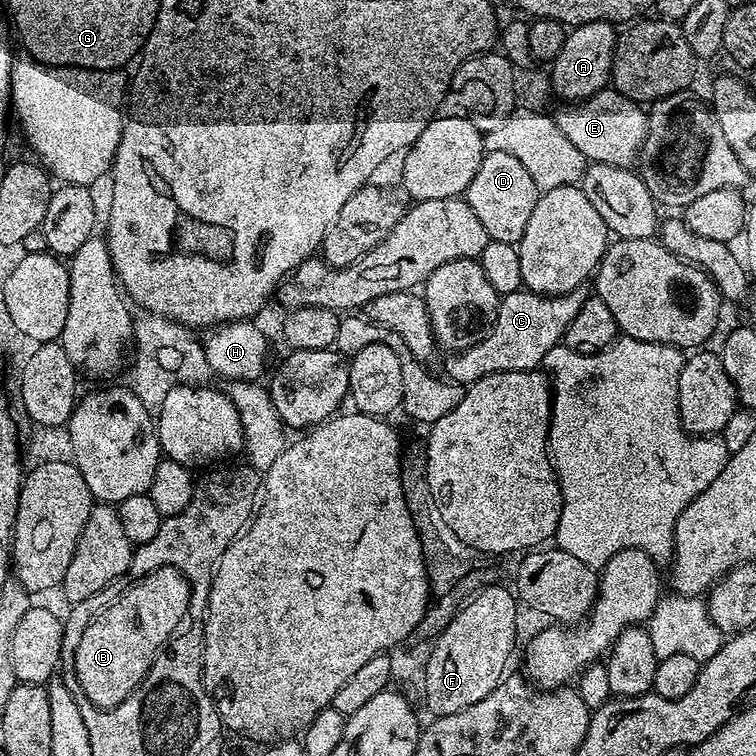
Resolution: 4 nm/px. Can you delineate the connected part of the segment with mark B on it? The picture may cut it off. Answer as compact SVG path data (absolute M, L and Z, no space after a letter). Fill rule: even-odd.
M161 564L153 569L153 572L146 573L141 580L134 581L113 604L108 604L105 608L103 605L93 616L90 626L86 626L82 642L78 642L78 650L74 654L75 683L78 691L86 694L95 708L117 708L131 692L136 691L137 686L146 678L150 666L156 661L156 655L163 652L165 644L177 635L178 629L185 623L188 603L192 597L188 580L170 564Z

